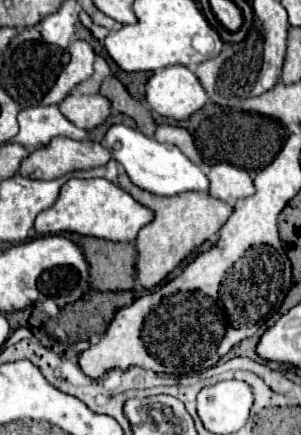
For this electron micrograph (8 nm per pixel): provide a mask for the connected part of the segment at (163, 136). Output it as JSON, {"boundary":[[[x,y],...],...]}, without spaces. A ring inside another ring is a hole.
{"boundary":[[[161,124],[157,126],[157,132],[155,132],[155,138],[159,142],[167,142],[167,144],[175,144],[177,148],[181,148],[183,154],[187,154],[193,162],[197,162],[199,166],[203,166],[203,156],[199,154],[195,142],[193,142],[193,136],[181,128],[181,126],[169,126],[169,124]]]}

